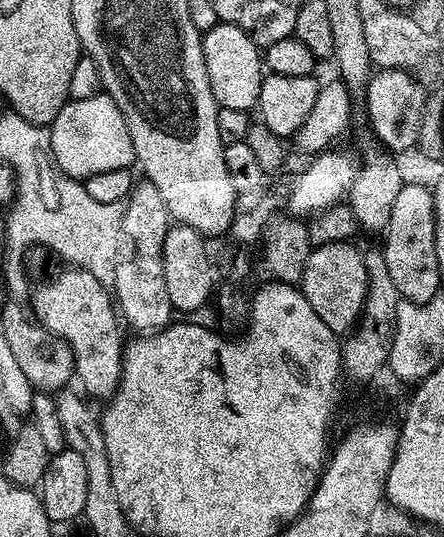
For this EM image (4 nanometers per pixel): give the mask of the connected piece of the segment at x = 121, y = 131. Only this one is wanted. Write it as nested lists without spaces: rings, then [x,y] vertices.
[[[105,92],[92,99],[67,101],[49,131],[55,166],[59,173],[67,173],[69,177],[85,179],[100,175],[100,171],[120,171],[135,164],[128,123],[120,107]]]

